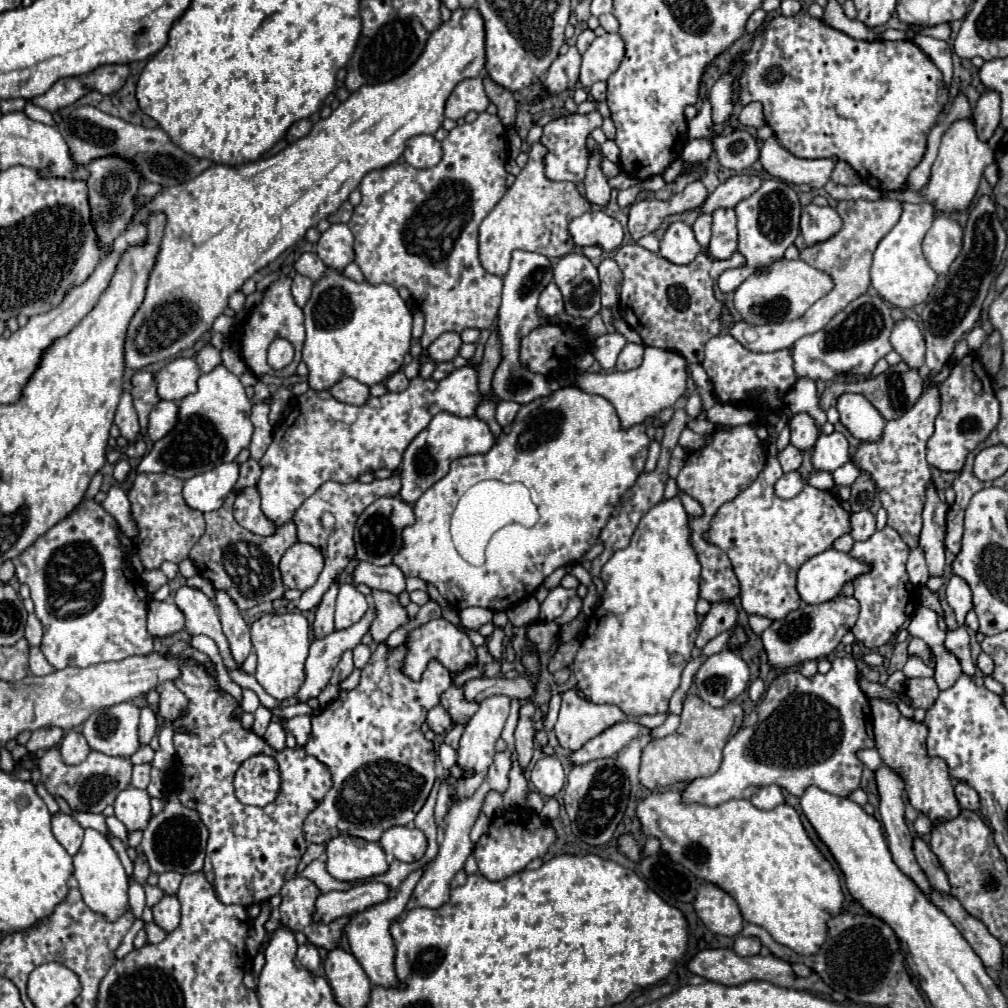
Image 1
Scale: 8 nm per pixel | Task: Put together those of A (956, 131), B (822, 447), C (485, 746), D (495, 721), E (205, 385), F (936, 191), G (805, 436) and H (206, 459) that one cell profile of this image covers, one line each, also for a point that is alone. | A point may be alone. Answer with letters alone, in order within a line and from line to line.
A F
B
C D
E H
G

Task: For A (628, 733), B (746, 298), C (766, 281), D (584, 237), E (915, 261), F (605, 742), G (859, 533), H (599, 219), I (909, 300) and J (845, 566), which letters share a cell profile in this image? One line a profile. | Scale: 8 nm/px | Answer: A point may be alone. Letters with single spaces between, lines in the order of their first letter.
A F
B C
D H
E I
G
J

